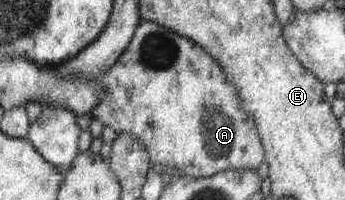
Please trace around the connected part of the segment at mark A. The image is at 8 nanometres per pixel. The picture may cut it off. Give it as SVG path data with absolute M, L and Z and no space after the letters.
M142 21L125 54L99 80L105 96L90 114L117 134L127 133L147 144L153 164L207 178L229 170L256 170L266 160L265 146L251 114L239 97L238 86L227 77L210 53L172 29Z

